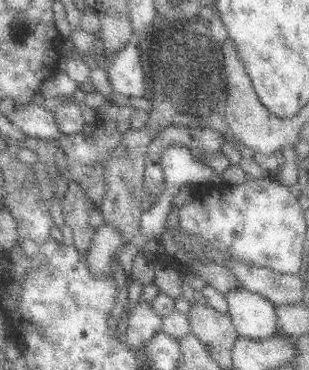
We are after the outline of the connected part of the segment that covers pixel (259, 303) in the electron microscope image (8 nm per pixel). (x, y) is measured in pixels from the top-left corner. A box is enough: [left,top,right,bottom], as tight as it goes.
[224,288,277,340]

